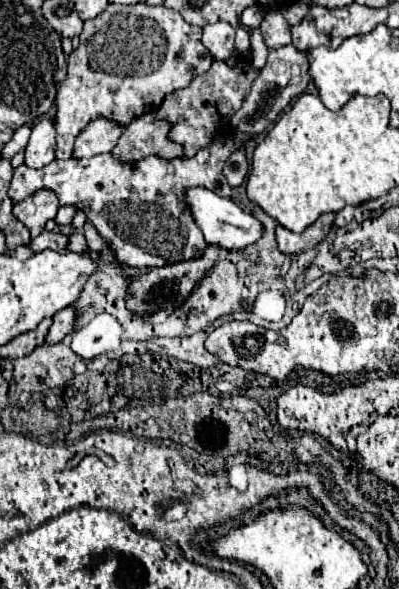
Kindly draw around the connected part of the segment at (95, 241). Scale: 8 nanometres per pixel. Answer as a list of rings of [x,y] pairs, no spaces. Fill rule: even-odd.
[[[85,223],[83,231],[85,231],[85,237],[87,237],[89,249],[91,249],[91,251],[95,251],[97,255],[103,255],[103,251],[107,249],[107,243],[97,235],[97,231],[91,227],[91,223]]]

